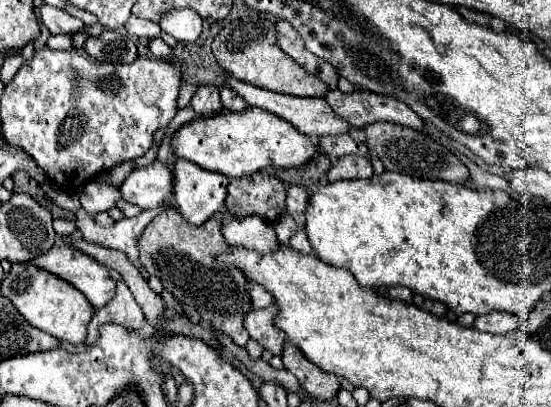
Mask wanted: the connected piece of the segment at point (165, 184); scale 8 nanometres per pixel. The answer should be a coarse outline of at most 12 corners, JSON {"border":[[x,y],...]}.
{"border":[[152,162],[118,186],[142,210],[172,196],[172,170]]}

